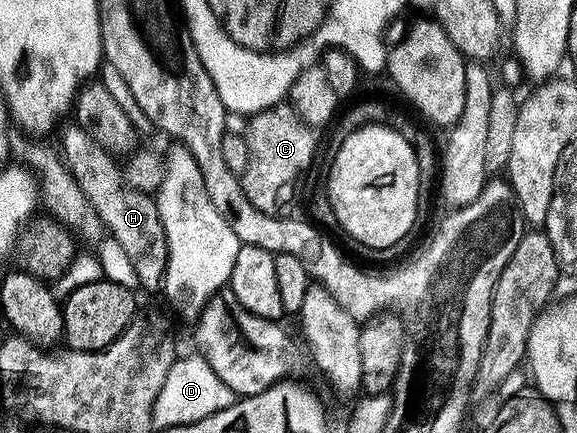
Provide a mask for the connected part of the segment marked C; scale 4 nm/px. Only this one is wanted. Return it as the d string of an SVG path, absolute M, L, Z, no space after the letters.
M288 103L268 108L248 121L247 139L251 150L251 162L243 177L245 193L263 214L284 217L297 204L301 183L317 156L318 133L299 118L299 114Z

